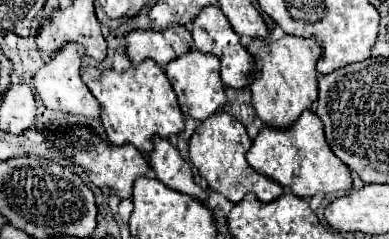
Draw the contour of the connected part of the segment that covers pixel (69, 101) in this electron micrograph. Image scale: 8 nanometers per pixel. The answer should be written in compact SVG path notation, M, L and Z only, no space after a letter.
M66 42L58 52L50 56L50 60L44 62L44 66L34 74L34 88L44 106L48 108L60 108L66 114L82 114L88 118L98 118L98 100L94 100L92 92L86 88L86 84L80 80L80 54L78 44Z

